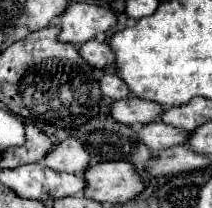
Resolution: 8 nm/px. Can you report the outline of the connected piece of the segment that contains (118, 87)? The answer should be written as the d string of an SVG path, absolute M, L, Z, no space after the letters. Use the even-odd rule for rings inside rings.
M106 73L106 75L100 79L100 83L102 83L102 93L108 95L108 97L112 97L114 101L126 99L126 97L132 95L132 91L126 87L126 83L122 83L122 79L120 79L118 75Z

